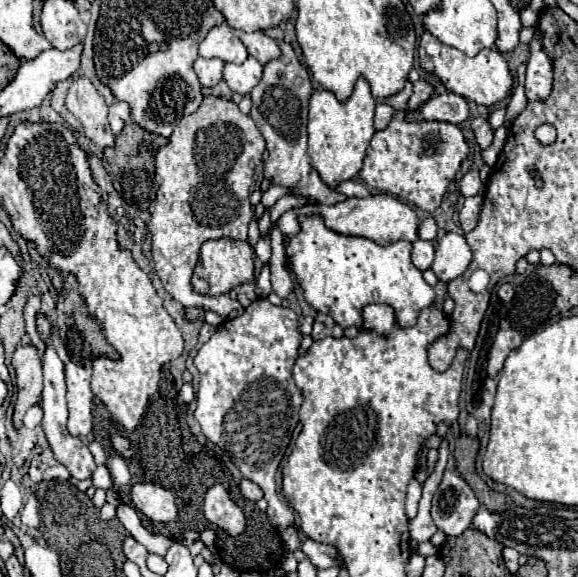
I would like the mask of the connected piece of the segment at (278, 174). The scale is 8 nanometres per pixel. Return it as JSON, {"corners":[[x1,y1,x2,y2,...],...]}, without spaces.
{"corners":[[281,42,279,48,281,56,265,66,261,82,251,90,251,118,263,134,269,152,269,160,265,162,265,178,275,186,289,188,293,196,307,196,313,202,337,204,345,200,345,196,321,182,317,172,311,168,307,154,307,108,313,92,309,72,297,60,287,42]]}

